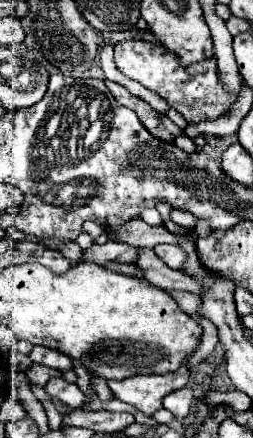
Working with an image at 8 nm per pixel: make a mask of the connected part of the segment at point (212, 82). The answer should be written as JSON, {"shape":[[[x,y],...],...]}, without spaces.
{"shape":[[[126,40],[114,46],[114,60],[122,74],[162,96],[168,106],[178,110],[188,122],[204,122],[226,116],[236,102],[236,94],[228,92],[220,82],[216,58],[206,58],[202,62],[182,66],[180,58],[168,52],[164,46],[144,40]]]}

